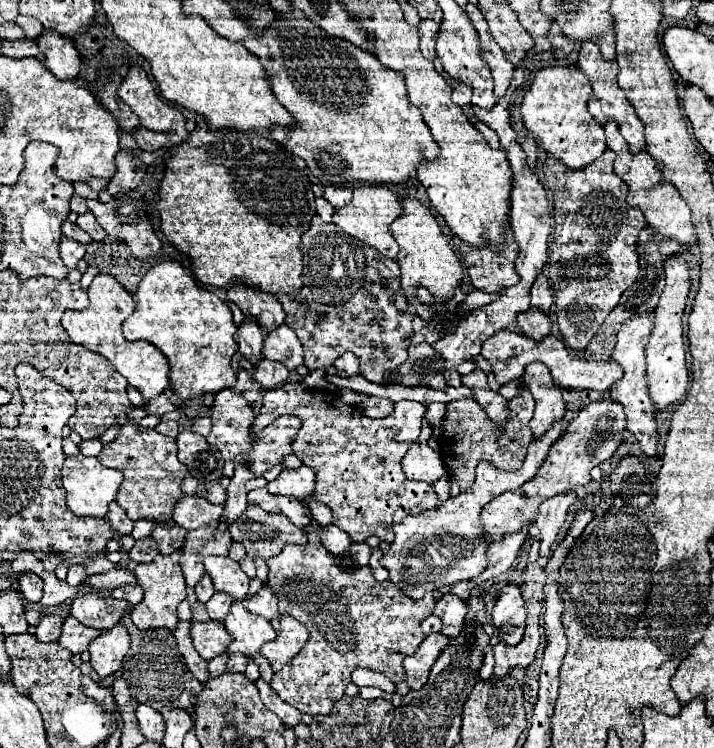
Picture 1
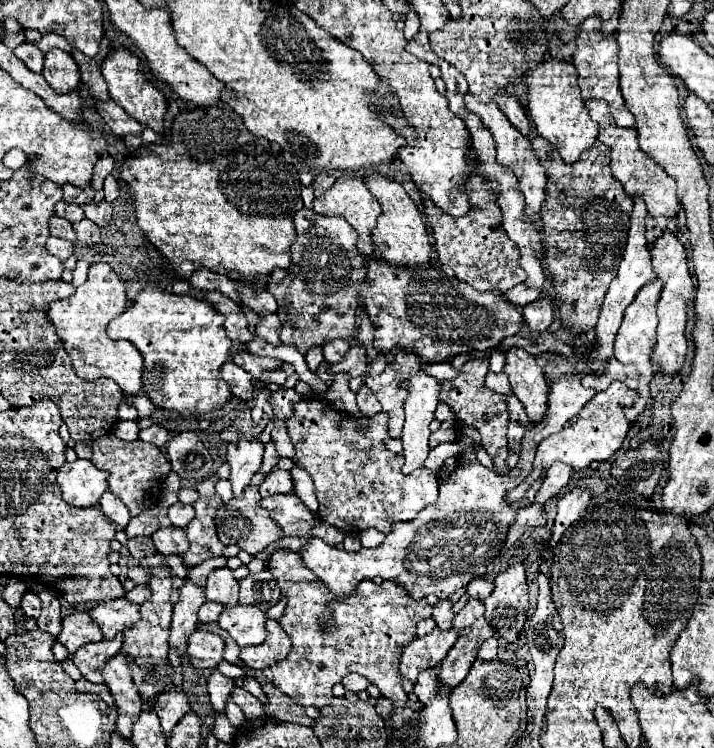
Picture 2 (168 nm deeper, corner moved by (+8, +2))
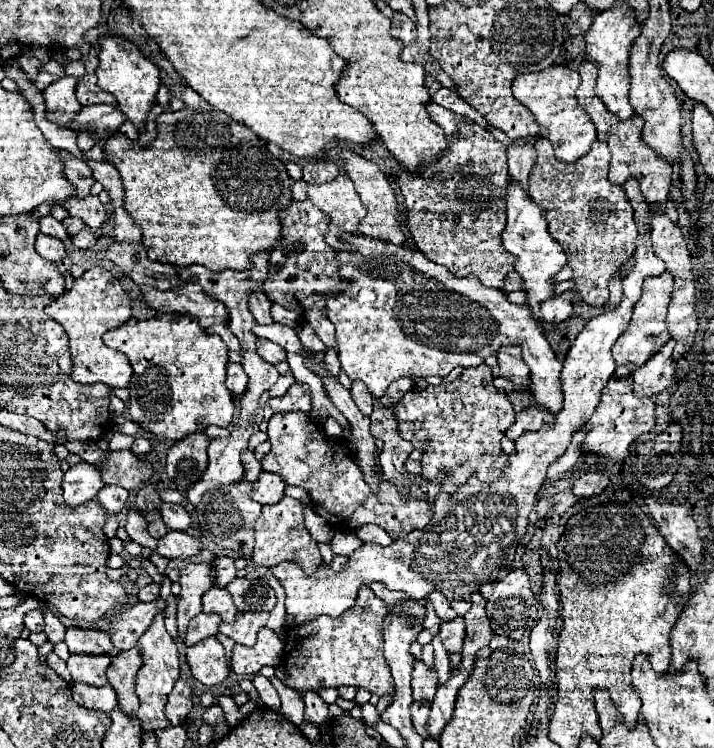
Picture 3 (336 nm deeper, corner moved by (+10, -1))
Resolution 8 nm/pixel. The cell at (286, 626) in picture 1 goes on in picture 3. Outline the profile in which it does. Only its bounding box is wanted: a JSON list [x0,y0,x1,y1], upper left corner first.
[232,628,282,676]

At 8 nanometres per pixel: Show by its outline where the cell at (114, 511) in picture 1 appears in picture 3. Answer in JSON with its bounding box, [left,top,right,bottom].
[98,486,128,514]

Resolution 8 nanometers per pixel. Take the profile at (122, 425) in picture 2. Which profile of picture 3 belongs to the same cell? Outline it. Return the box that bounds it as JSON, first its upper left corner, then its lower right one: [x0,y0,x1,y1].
[110,432,134,450]

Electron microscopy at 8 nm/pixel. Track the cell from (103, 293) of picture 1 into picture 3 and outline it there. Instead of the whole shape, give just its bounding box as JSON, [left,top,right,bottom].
[46,268,132,388]

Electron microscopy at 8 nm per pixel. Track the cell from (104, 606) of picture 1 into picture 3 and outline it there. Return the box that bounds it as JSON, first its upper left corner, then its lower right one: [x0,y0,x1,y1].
[110,598,166,650]

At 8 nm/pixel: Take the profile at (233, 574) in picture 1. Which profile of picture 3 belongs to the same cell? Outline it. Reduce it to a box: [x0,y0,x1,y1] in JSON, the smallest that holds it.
[202,588,236,622]

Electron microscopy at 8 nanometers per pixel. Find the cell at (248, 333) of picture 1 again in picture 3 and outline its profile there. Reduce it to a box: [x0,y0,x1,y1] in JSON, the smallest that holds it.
[142,284,228,328]

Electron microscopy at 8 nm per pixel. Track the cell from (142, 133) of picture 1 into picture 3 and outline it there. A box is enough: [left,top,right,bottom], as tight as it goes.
[78,74,116,106]

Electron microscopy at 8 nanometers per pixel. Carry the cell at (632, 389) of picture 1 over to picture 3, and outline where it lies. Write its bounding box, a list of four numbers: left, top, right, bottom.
[612,272,674,362]

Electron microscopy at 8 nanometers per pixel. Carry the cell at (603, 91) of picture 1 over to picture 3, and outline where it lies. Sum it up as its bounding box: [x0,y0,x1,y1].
[584,2,640,118]

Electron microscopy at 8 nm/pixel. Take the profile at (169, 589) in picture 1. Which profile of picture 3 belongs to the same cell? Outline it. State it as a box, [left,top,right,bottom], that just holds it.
[136,616,180,732]

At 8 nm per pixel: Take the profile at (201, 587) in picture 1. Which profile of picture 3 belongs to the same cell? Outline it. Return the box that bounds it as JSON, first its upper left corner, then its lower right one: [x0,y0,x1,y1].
[214,556,236,586]

